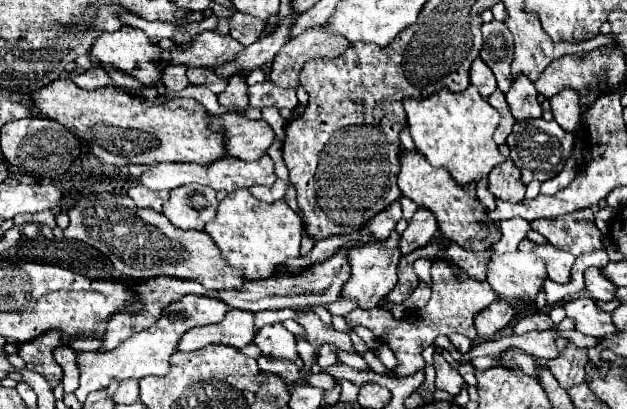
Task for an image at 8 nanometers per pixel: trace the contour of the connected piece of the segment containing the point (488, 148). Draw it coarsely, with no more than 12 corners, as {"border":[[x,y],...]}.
{"border":[[474,85],[406,97],[410,135],[458,185],[504,161]]}

